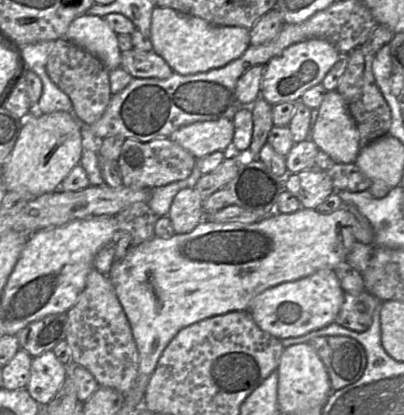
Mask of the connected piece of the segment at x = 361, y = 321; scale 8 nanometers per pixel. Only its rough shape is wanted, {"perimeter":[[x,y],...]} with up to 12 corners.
{"perimeter":[[367,291],[345,293],[335,322],[363,332],[379,302]]}

